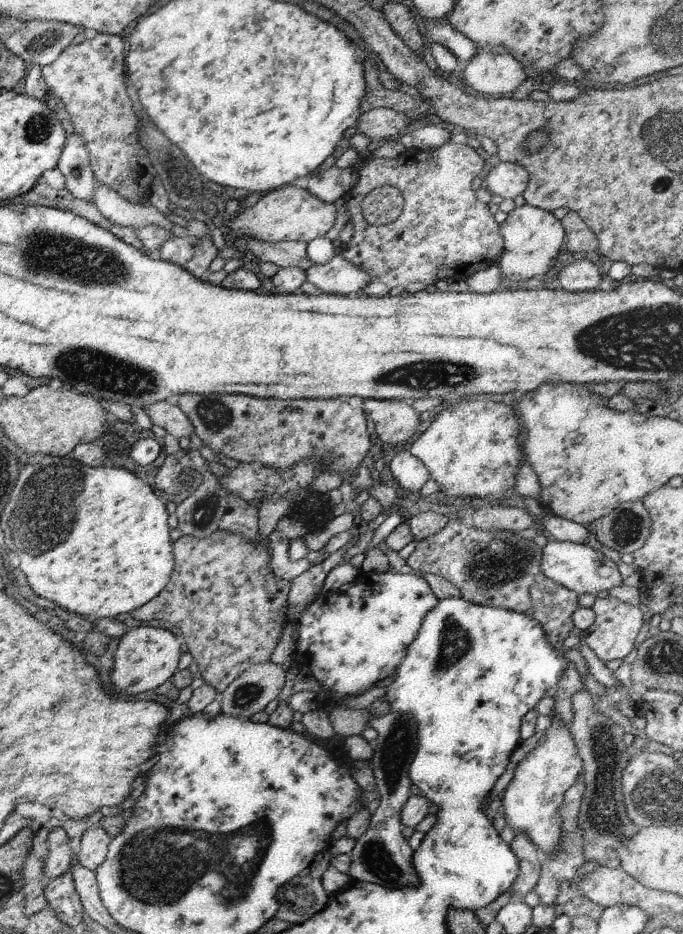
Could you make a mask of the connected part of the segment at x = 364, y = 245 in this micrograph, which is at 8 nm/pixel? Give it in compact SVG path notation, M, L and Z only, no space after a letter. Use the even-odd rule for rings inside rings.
M447 143L440 148L429 151L406 150L397 158L372 158L358 160L357 184L344 194L344 208L350 216L353 236L348 244L344 245L343 255L356 268L362 268L370 274L371 282L362 290L367 296L384 297L398 286L407 287L415 282L426 282L435 285L440 280L461 278L466 280L472 274L492 265L501 257L503 241L500 234L500 225L490 214L490 208L476 198L472 182L484 168L482 156L466 146L466 144ZM394 186L400 190L404 198L404 210L392 223L380 226L368 224L362 218L360 202L376 188Z

